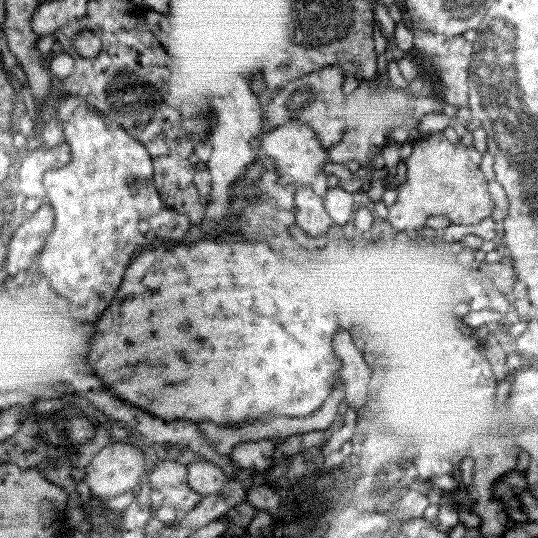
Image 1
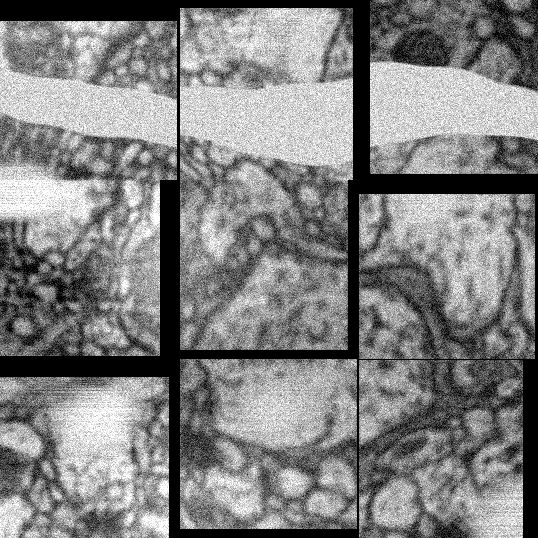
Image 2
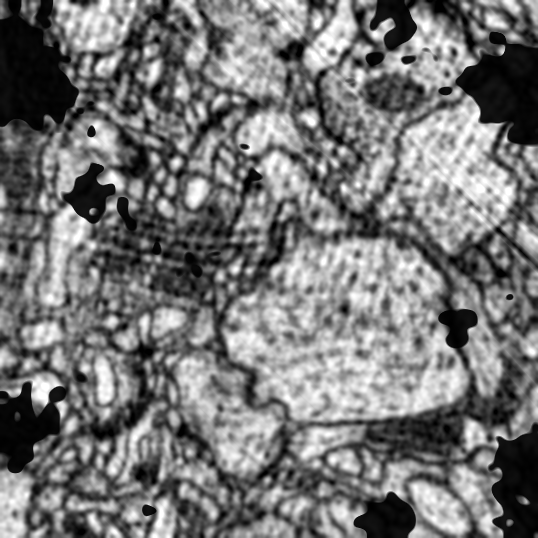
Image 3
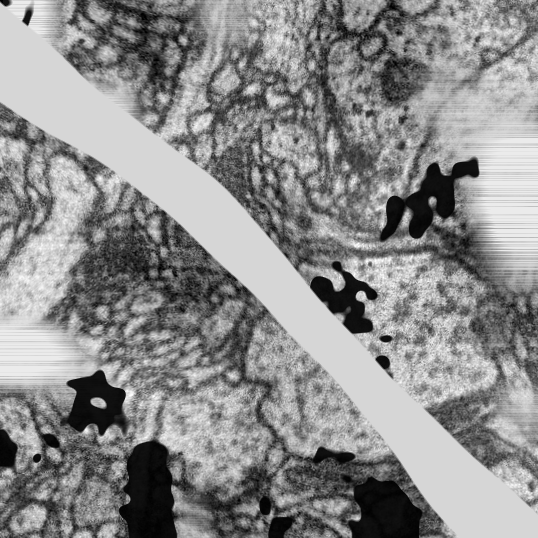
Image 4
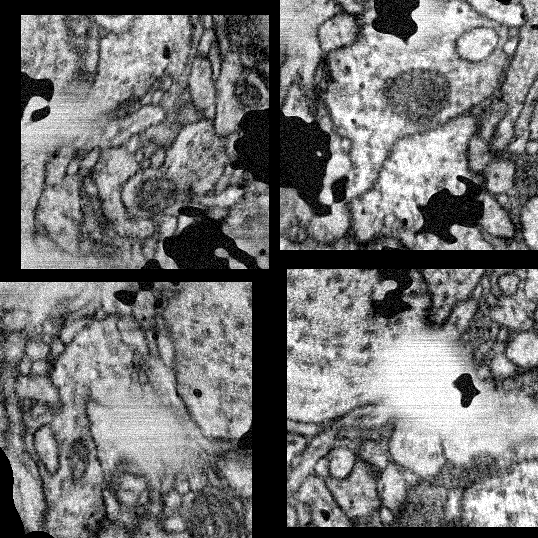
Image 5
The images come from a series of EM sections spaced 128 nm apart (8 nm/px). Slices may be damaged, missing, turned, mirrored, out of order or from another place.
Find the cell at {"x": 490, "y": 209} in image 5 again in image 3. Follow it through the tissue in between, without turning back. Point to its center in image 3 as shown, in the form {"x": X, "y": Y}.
{"x": 537, "y": 246}

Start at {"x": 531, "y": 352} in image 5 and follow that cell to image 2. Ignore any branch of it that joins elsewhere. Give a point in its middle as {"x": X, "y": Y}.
{"x": 509, "y": 388}

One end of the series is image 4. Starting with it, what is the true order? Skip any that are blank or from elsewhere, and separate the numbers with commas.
4, 3, 2, 1, 5

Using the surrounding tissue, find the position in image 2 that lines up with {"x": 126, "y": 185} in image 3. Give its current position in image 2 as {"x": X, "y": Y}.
{"x": 92, "y": 220}

